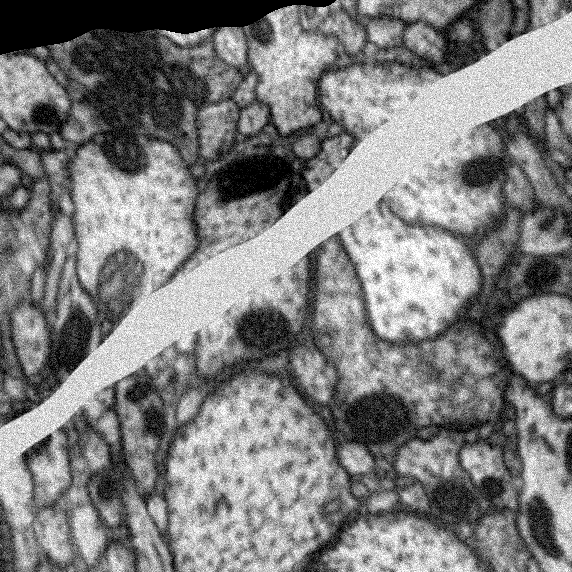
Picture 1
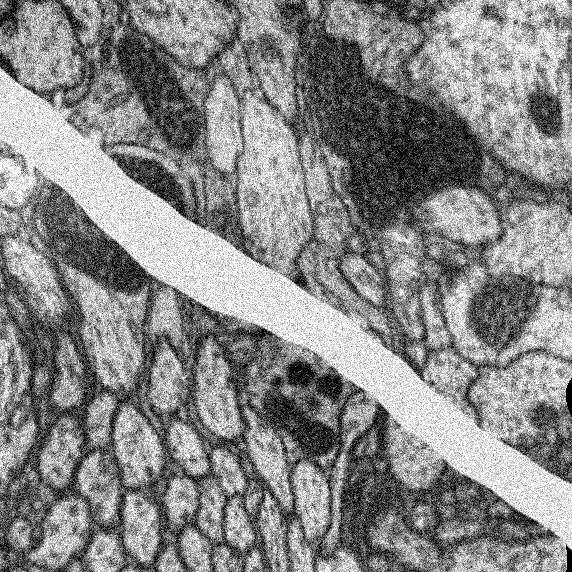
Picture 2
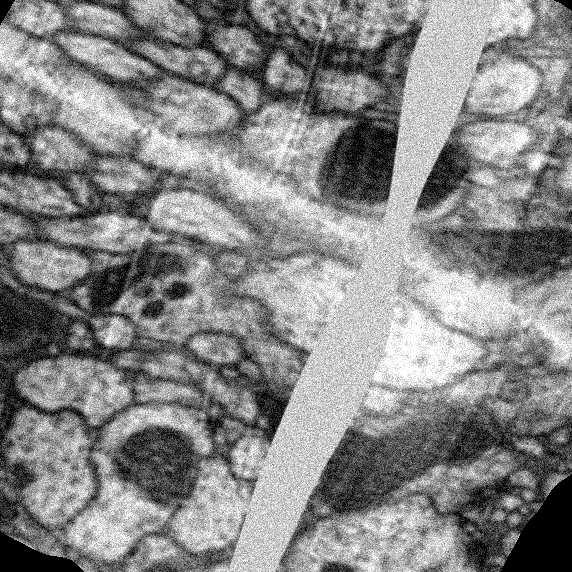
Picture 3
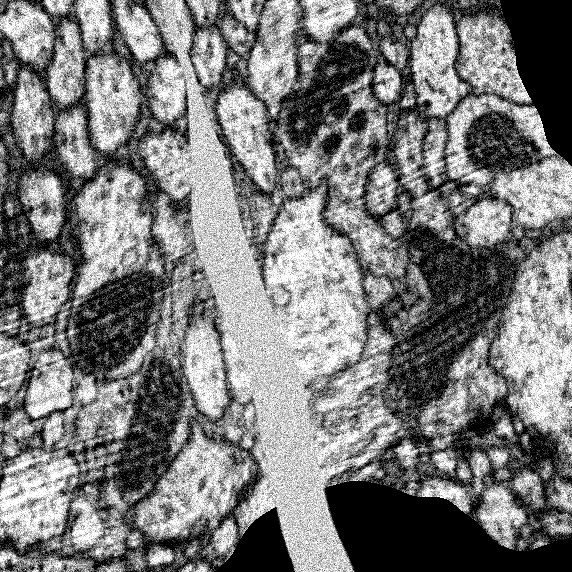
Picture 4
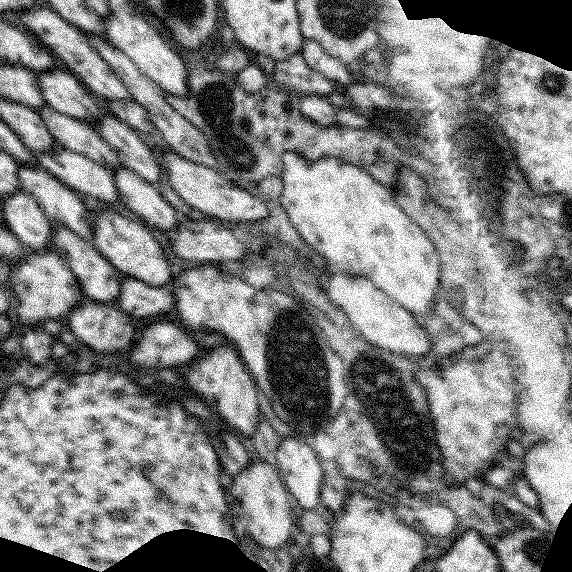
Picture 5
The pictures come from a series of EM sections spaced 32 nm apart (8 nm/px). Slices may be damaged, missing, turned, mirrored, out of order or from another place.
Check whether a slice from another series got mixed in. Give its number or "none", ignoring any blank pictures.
1

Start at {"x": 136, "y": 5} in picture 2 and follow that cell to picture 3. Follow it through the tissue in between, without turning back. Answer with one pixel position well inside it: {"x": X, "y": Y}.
{"x": 562, "y": 316}

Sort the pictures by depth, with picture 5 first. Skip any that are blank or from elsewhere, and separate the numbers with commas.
5, 4, 3, 2

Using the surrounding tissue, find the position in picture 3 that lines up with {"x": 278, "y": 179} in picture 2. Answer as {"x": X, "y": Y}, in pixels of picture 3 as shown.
{"x": 406, "y": 358}

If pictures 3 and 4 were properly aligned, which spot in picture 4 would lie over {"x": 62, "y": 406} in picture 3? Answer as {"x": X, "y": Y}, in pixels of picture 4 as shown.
{"x": 452, "y": 59}

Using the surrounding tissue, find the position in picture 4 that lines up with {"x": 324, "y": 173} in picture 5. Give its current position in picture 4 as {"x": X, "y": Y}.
{"x": 329, "y": 236}

